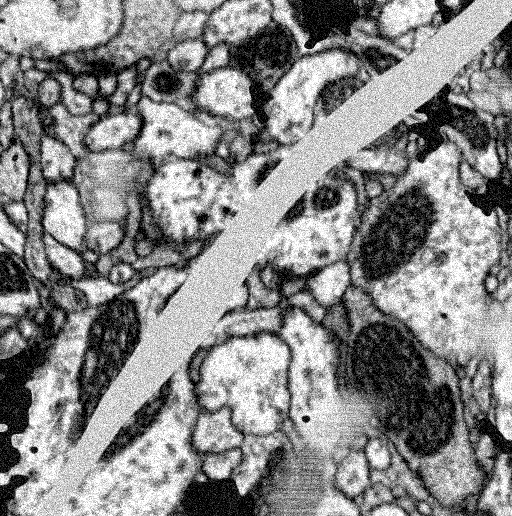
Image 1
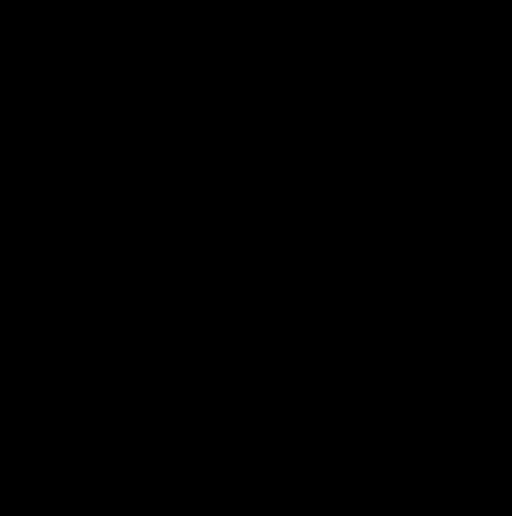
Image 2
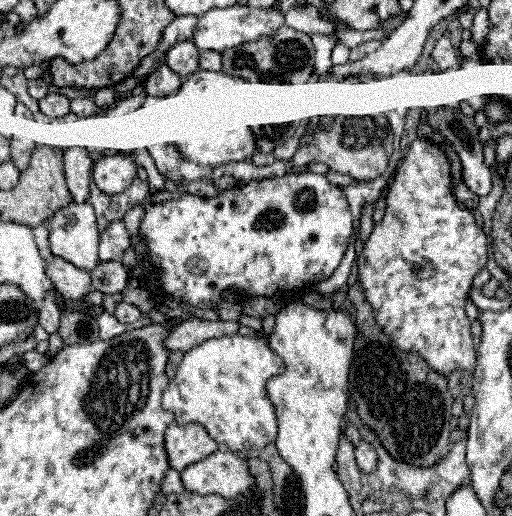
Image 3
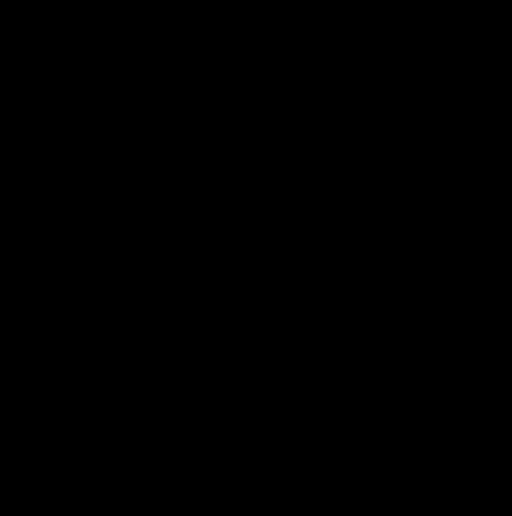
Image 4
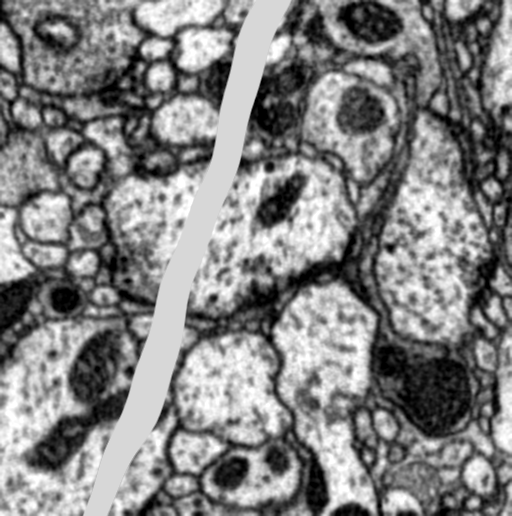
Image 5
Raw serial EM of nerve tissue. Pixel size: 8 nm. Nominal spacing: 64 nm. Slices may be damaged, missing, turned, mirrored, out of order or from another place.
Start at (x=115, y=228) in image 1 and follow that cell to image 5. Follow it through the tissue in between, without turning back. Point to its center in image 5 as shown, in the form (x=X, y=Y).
(x=83, y=264)

